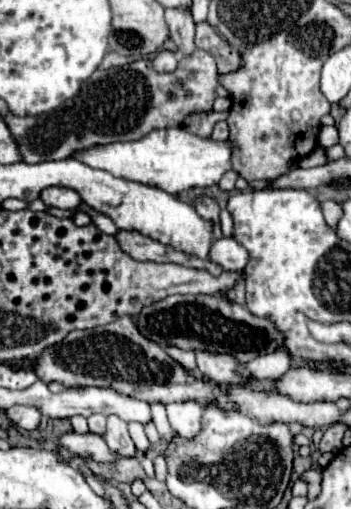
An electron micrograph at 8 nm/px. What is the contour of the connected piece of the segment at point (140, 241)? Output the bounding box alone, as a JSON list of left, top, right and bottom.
[114,231,223,277]

